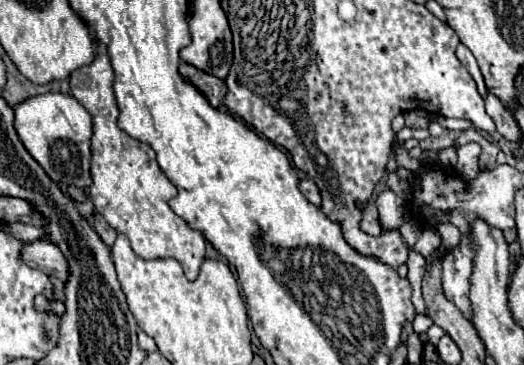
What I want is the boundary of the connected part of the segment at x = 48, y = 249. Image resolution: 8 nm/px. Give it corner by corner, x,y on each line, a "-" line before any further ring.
35,240
35,242
23,244
21,260
35,270
41,270
49,276
57,276
63,282
69,276
69,268
67,268
67,260
65,260
63,252
45,240

